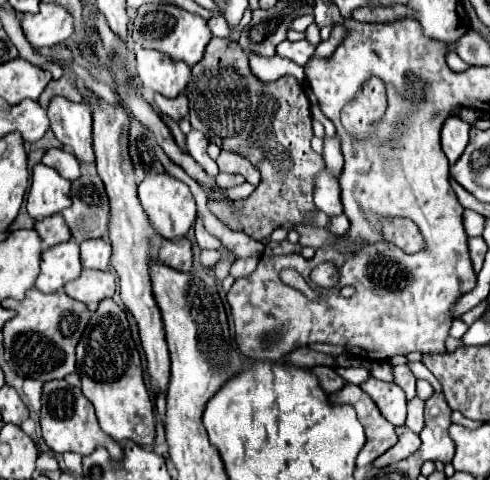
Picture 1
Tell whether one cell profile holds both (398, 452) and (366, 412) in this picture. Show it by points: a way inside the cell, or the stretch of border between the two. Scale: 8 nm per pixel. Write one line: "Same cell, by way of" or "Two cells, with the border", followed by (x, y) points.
Two cells, with the border (372, 466), (373, 462), (381, 454), (385, 454), (389, 448), (392, 448), (397, 443), (396, 427)

